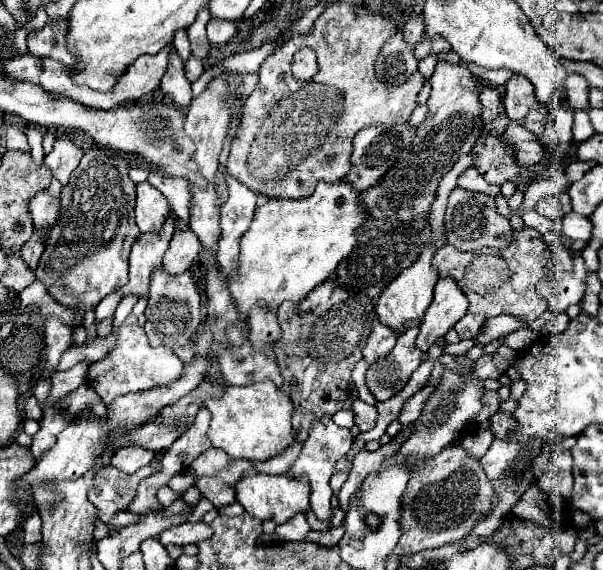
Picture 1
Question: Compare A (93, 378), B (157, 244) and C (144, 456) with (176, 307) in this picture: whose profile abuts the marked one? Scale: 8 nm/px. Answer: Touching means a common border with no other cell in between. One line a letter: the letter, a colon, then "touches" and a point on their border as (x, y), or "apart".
A: touches (156, 345)
B: touches (151, 279)
C: apart

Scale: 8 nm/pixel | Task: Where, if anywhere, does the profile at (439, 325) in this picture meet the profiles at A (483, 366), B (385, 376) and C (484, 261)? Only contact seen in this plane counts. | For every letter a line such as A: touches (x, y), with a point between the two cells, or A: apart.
A: apart
B: touches (417, 346)
C: touches (462, 292)

